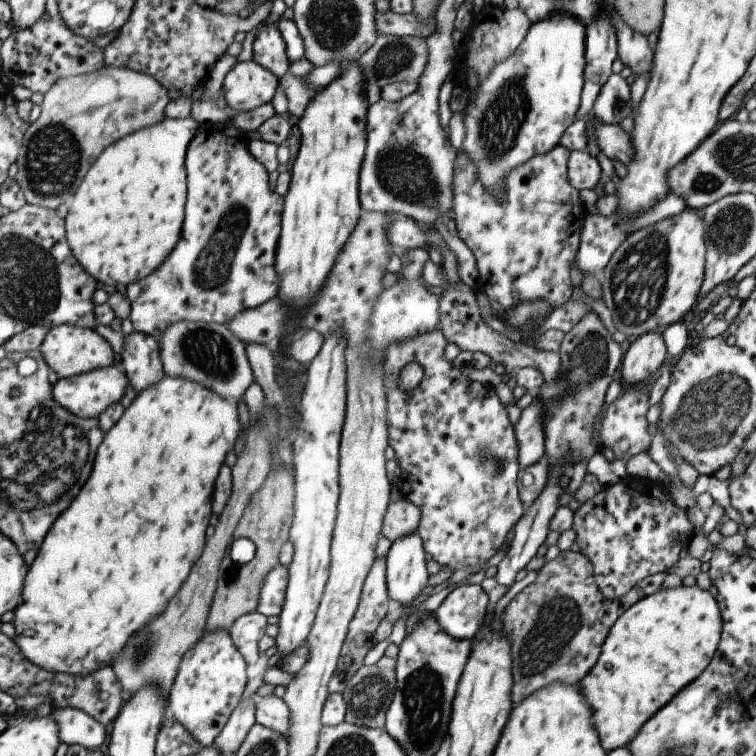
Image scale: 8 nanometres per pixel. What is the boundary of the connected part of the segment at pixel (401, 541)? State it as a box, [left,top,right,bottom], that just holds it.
[384,531,427,606]

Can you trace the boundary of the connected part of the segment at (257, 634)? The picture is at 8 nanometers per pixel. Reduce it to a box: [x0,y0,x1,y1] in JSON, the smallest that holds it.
[228,610,265,667]

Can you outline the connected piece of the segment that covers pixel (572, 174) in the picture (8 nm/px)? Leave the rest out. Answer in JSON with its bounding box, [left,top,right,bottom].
[566,150,601,190]

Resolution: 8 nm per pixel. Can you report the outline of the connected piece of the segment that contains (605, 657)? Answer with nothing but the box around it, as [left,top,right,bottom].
[577,585,721,754]

